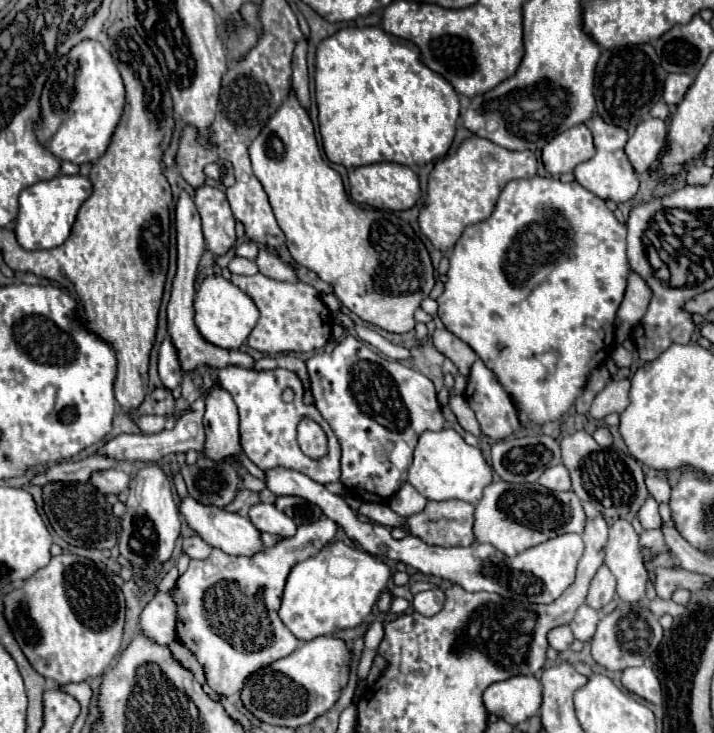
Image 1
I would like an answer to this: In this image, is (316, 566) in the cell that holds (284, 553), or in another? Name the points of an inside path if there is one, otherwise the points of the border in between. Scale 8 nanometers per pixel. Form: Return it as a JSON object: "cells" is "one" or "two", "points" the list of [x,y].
{"cells":"two","points":[[279,610],[283,591],[293,567],[297,563],[305,561],[305,559],[316,557],[325,545],[331,543]]}

